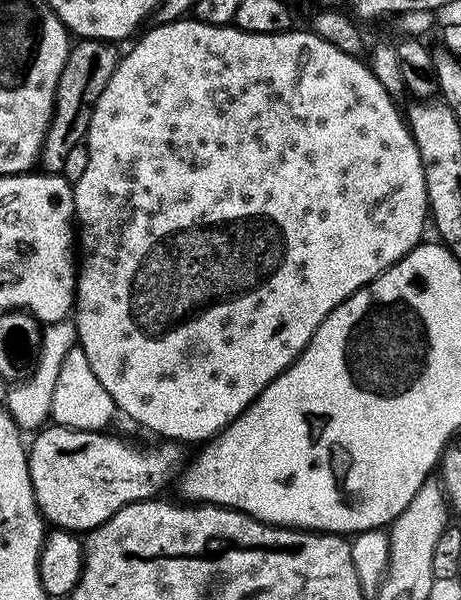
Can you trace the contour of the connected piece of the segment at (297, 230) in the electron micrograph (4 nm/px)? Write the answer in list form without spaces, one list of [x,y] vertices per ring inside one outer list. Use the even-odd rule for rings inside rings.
[[[193,18],[173,20],[167,24],[155,23],[151,32],[143,31],[133,41],[134,49],[119,59],[112,78],[108,78],[108,86],[104,86],[104,94],[100,94],[100,102],[96,102],[96,110],[92,110],[92,122],[86,131],[84,152],[86,148],[86,165],[73,181],[74,215],[76,217],[76,244],[80,249],[80,259],[76,264],[76,287],[74,290],[74,306],[72,321],[77,328],[77,343],[88,358],[88,366],[92,366],[92,374],[100,378],[100,386],[108,390],[115,409],[126,416],[131,416],[138,424],[143,424],[150,432],[166,442],[183,442],[182,440],[198,440],[209,442],[222,429],[227,428],[234,419],[250,407],[250,403],[265,390],[278,375],[289,368],[297,360],[298,355],[306,349],[312,334],[324,322],[324,318],[336,306],[343,304],[354,292],[359,292],[366,284],[371,284],[384,270],[388,270],[400,258],[423,243],[422,231],[428,228],[428,205],[426,203],[426,183],[424,182],[424,166],[421,164],[420,150],[410,132],[410,125],[404,119],[400,108],[394,104],[389,94],[370,72],[369,63],[363,62],[352,54],[344,54],[332,42],[324,42],[312,30],[298,32],[291,30],[280,34],[248,34],[233,26],[205,24]]]

